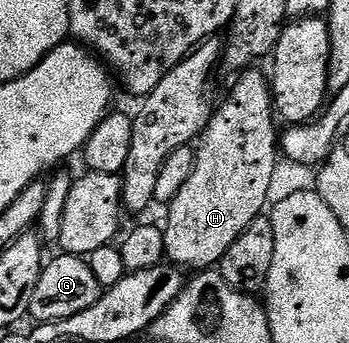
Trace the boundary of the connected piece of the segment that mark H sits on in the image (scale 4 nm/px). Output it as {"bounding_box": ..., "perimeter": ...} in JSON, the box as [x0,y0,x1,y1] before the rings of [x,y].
{"bounding_box":[166,69,277,273],"perimeter":[[[255,69],[242,72],[236,79],[239,80],[224,99],[222,96],[197,140],[195,168],[189,173],[189,181],[181,185],[181,193],[166,208],[166,258],[179,269],[192,267],[192,272],[198,273],[214,268],[225,257],[229,245],[268,206],[267,194],[275,179],[275,155],[277,159],[273,96],[268,80]]]}

